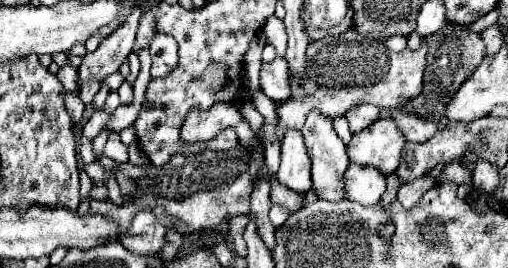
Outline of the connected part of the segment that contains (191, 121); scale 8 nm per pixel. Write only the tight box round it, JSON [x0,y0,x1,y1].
[180,104,258,146]

